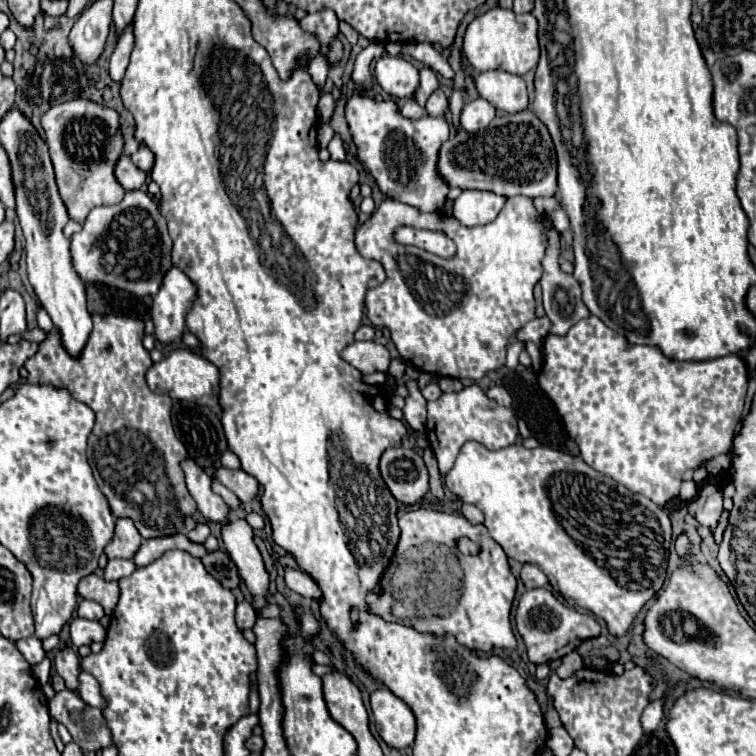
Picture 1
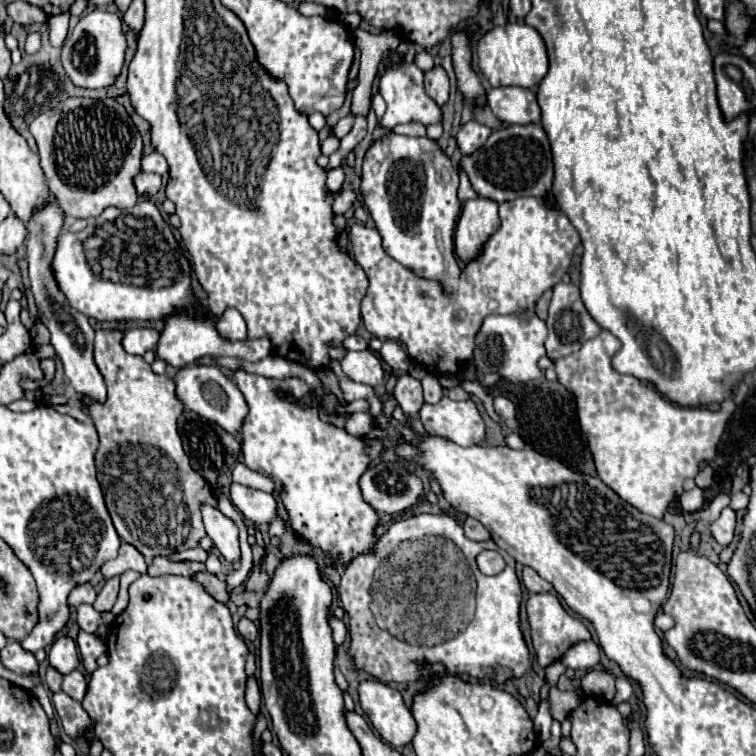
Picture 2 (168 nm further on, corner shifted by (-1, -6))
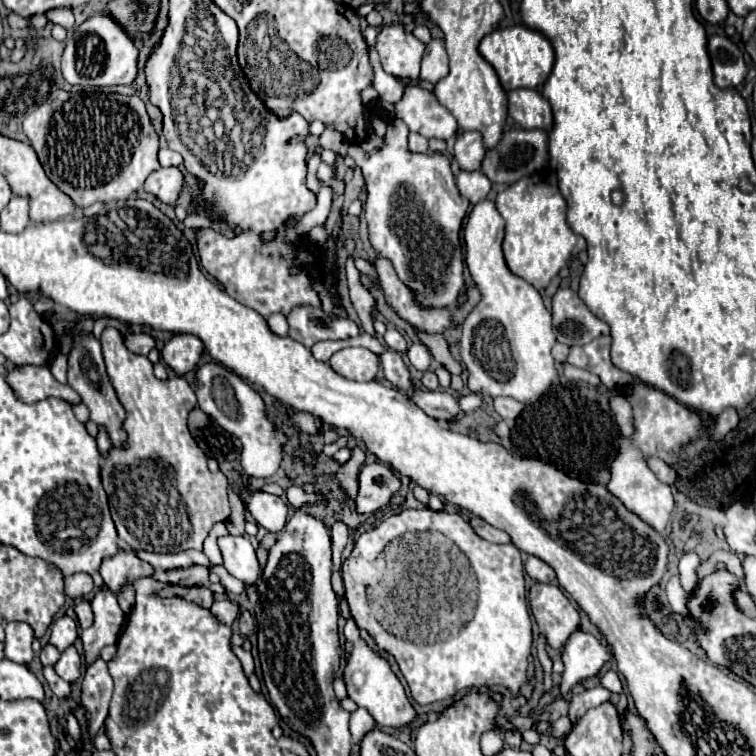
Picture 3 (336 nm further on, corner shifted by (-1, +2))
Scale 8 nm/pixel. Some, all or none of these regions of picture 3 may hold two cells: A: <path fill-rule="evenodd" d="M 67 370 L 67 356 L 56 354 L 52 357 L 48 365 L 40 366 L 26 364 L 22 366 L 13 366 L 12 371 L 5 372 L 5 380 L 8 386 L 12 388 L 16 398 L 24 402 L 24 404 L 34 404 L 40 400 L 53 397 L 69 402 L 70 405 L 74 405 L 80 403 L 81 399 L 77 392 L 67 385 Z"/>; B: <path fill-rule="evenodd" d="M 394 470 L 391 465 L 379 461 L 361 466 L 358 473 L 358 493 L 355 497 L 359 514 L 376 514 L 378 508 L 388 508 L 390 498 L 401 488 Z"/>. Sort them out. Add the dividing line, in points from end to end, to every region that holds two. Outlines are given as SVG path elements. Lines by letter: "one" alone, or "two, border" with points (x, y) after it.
A: two, border (46, 365), (59, 381), (66, 384)
B: one

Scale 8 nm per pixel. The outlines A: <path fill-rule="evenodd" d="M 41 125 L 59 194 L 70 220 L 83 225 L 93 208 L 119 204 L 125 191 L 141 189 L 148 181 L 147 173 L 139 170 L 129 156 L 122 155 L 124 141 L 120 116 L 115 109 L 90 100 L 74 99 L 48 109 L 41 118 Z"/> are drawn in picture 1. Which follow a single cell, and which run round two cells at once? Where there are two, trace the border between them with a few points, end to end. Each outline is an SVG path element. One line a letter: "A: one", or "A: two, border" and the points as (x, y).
A: two, border (121, 154), (114, 164), (113, 174), (116, 181), (125, 190)

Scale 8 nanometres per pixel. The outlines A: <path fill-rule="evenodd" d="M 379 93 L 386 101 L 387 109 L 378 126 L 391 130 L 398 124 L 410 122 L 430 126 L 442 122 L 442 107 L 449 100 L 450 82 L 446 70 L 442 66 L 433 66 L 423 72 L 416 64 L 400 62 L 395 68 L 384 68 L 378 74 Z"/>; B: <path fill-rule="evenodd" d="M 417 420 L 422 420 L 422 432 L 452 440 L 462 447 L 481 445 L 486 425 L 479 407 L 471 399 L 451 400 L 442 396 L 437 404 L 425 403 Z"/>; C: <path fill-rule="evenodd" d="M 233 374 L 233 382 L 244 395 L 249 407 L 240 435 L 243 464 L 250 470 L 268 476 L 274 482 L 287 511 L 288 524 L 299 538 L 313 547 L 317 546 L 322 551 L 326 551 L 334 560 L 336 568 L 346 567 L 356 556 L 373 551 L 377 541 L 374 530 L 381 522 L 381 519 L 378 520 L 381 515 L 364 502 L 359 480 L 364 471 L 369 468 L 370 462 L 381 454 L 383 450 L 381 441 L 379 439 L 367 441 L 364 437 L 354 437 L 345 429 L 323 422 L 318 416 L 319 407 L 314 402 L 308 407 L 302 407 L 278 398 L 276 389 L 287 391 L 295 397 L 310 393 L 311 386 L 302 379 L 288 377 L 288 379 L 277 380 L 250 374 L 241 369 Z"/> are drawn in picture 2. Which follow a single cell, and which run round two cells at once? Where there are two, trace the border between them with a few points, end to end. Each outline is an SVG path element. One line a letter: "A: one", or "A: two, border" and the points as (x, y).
A: two, border (423, 72), (424, 90), (441, 107)
B: one
C: one

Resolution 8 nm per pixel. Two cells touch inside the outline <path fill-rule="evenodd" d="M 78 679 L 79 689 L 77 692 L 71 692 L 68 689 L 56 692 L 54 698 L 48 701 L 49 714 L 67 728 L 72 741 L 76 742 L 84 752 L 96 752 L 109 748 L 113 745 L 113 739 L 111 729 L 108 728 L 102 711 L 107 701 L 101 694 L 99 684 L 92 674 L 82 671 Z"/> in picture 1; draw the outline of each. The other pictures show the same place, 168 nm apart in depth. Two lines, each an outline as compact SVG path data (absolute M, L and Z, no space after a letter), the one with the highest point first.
M82 671L79 674L79 689L77 690L78 696L89 706L94 708L103 709L107 704L97 680L89 672Z
M56 692L48 701L49 714L63 724L72 741L84 752L96 752L113 745L111 729L108 728L103 711L89 706L77 692Z

